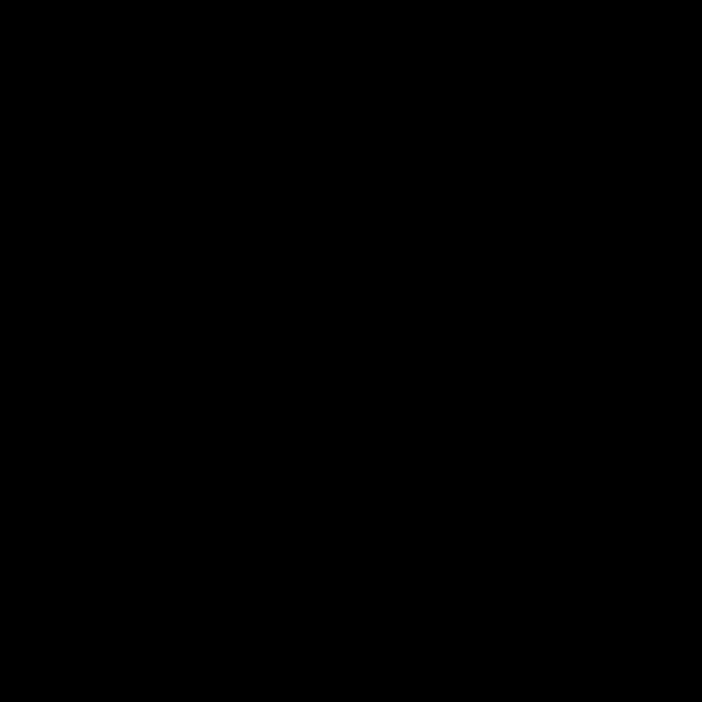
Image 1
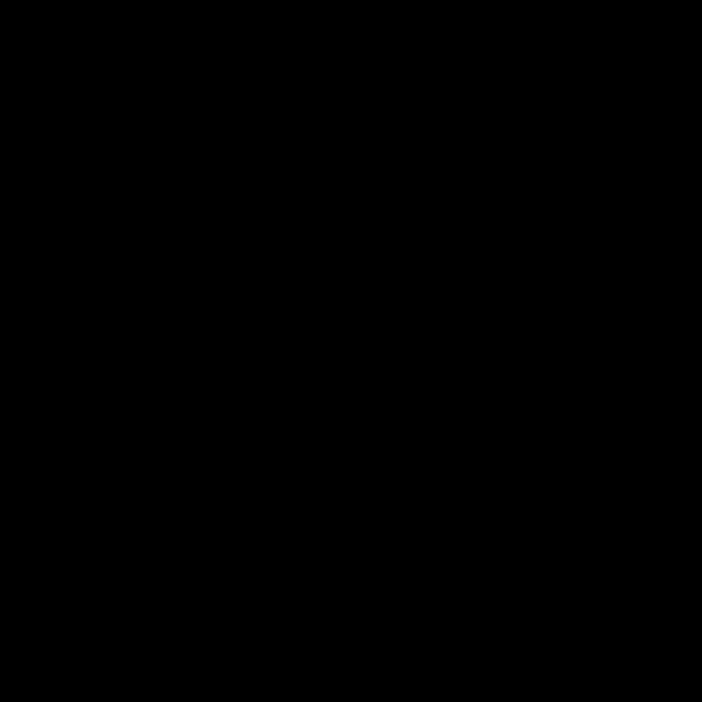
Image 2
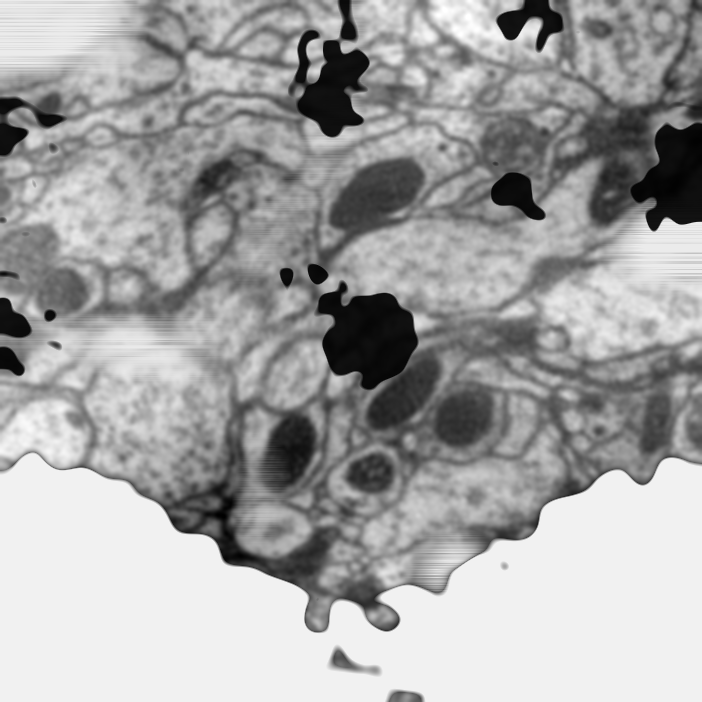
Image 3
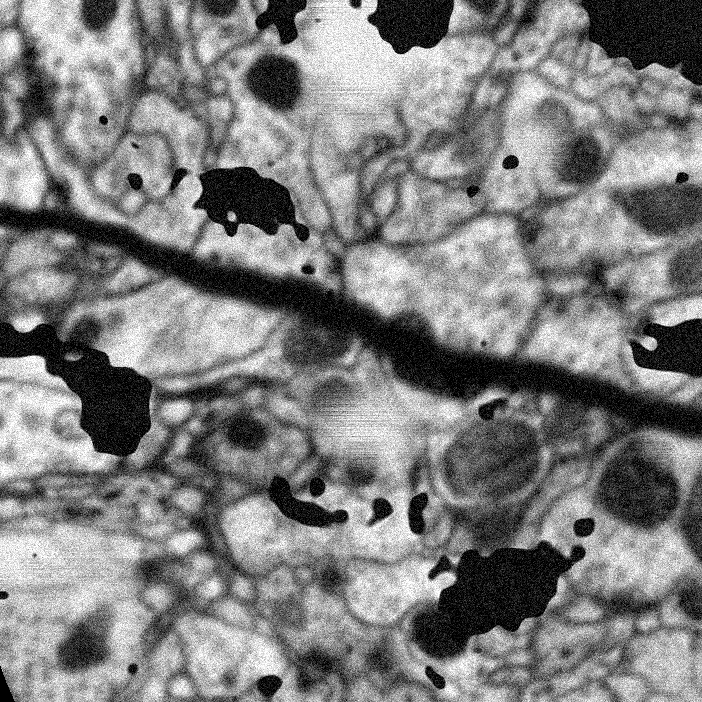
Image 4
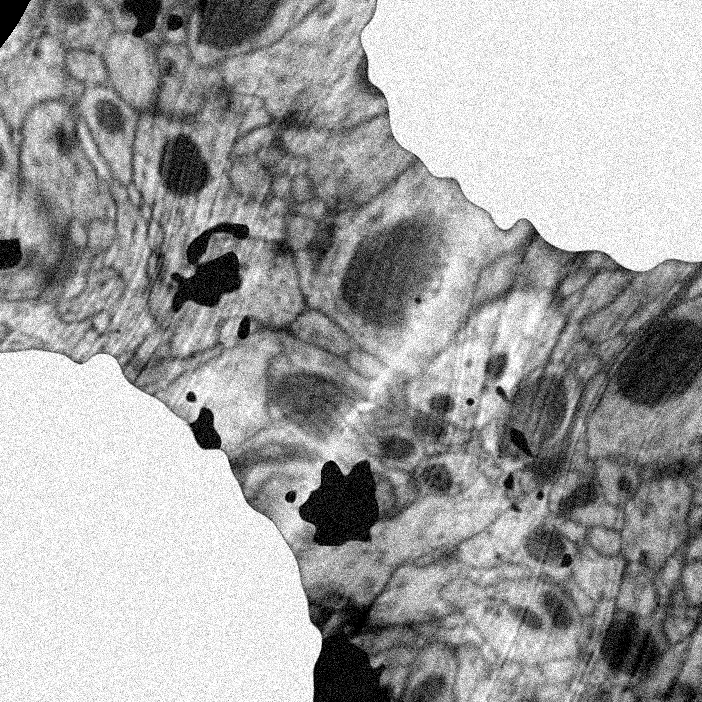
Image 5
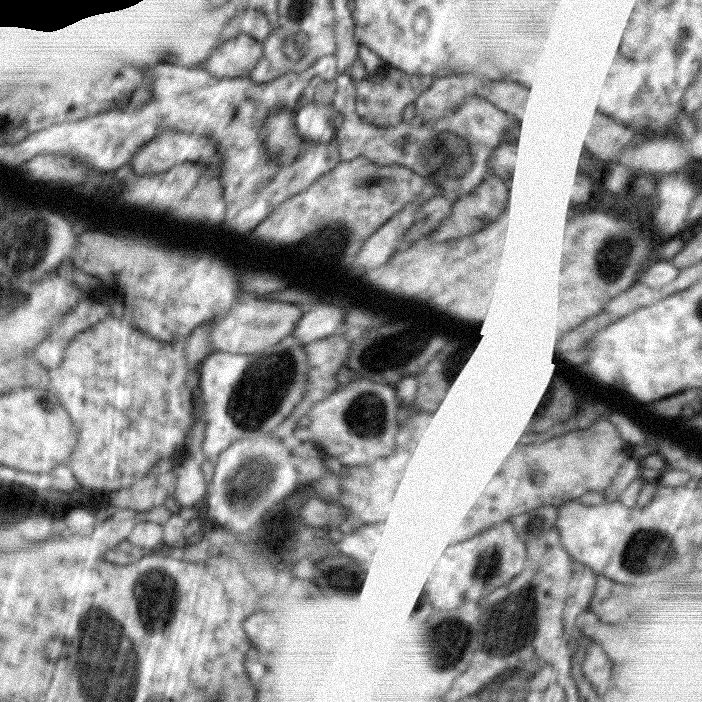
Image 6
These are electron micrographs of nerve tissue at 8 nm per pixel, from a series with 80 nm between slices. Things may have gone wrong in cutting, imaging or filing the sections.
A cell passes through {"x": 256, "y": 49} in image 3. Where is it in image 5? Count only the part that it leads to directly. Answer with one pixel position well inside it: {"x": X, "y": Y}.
{"x": 132, "y": 64}

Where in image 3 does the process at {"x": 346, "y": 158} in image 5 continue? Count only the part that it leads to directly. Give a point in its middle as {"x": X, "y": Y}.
{"x": 212, "y": 225}

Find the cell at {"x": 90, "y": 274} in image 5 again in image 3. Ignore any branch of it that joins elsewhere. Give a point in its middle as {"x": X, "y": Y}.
{"x": 457, "y": 83}

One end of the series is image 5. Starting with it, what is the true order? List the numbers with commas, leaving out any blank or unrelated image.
5, 4, 6, 3

